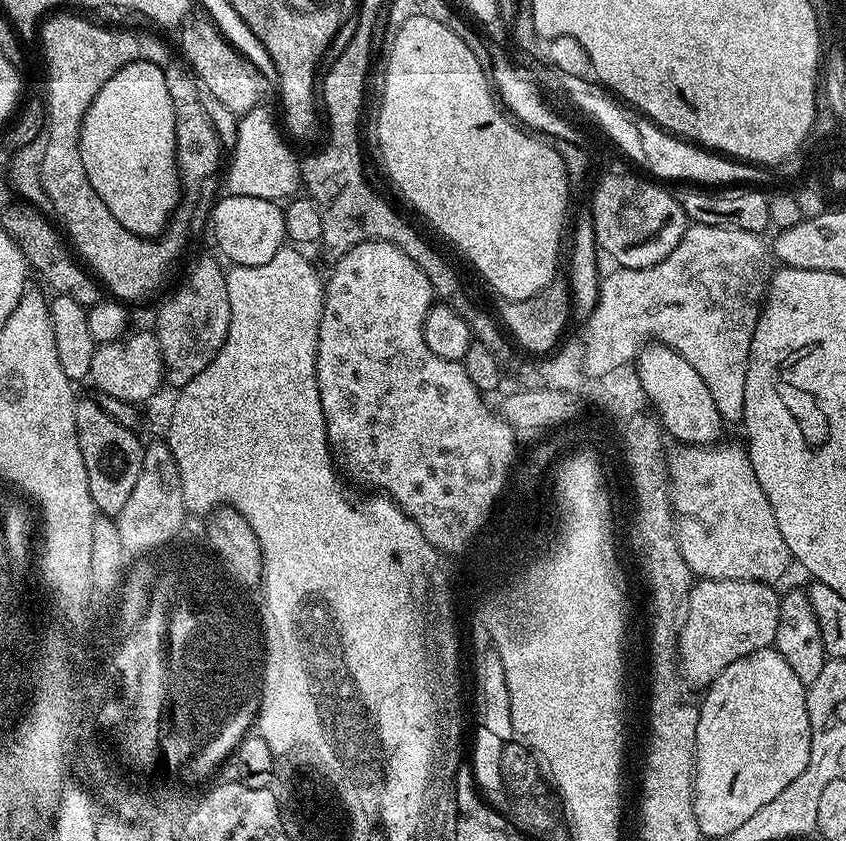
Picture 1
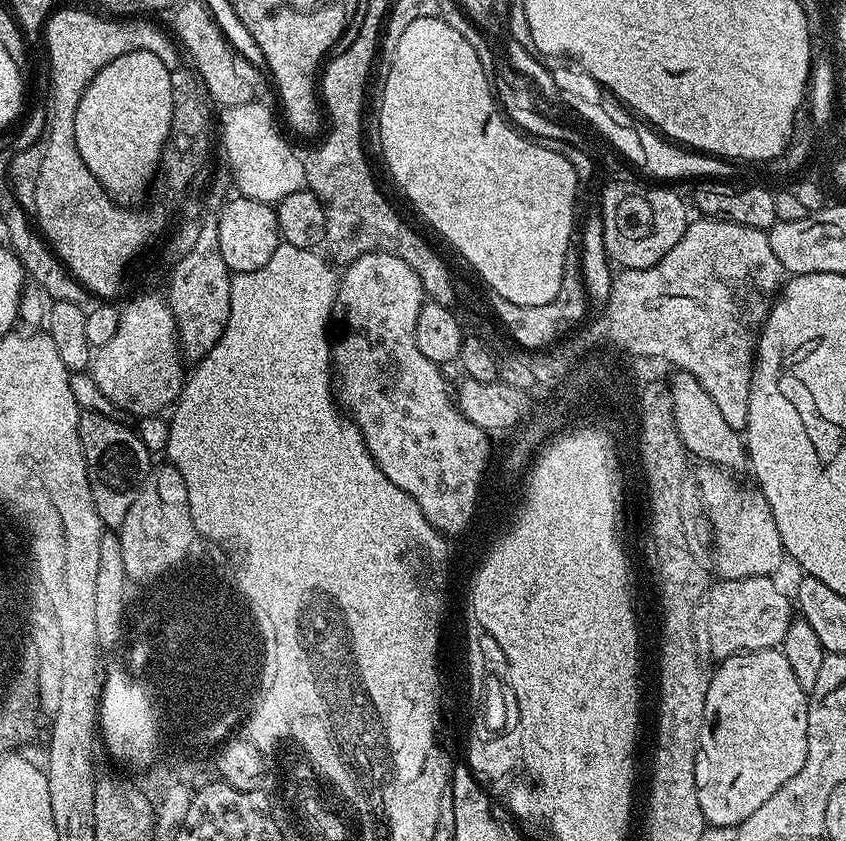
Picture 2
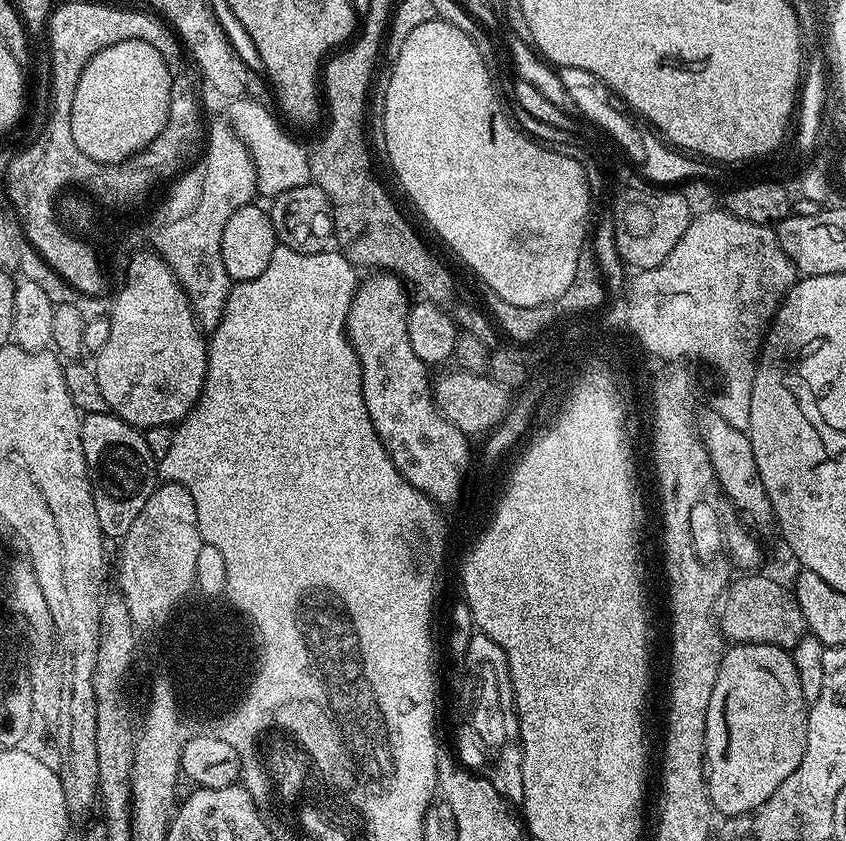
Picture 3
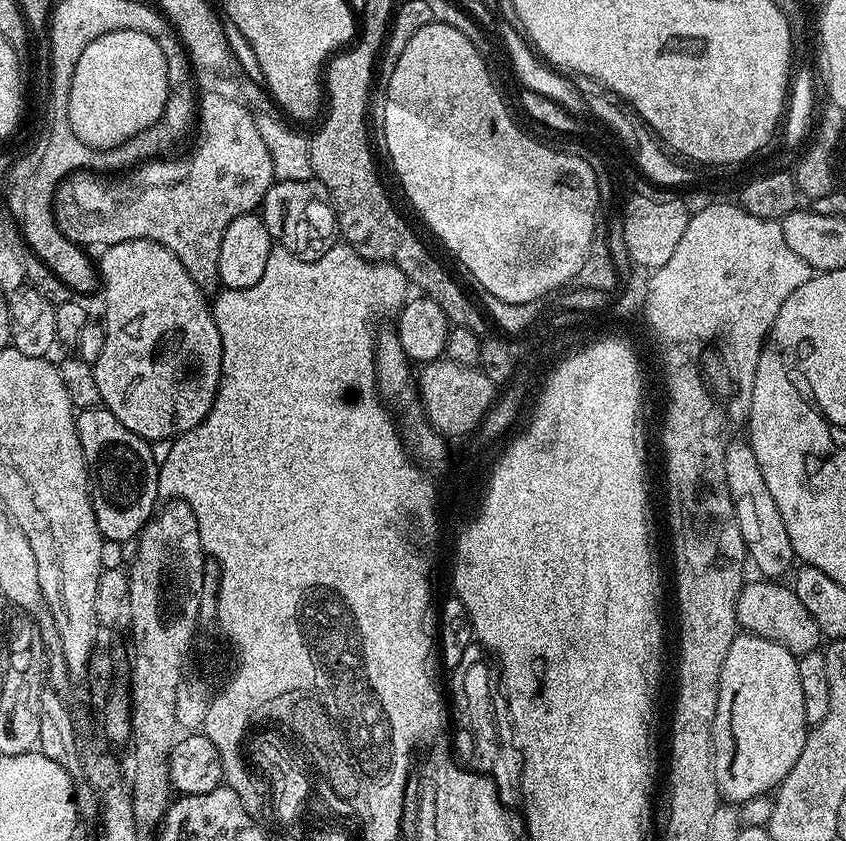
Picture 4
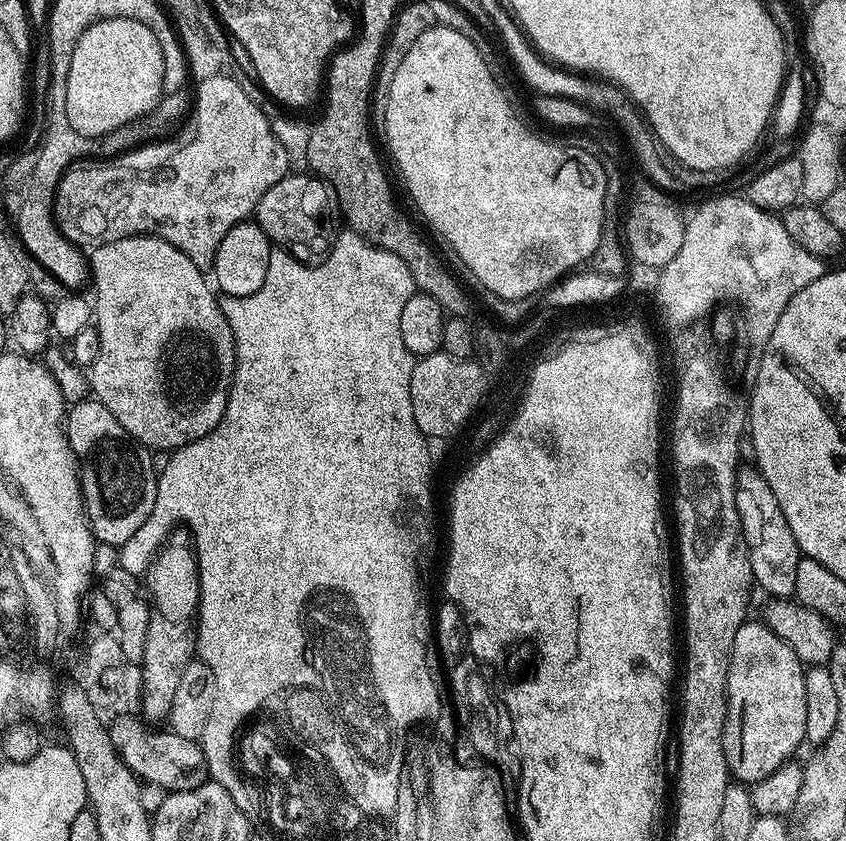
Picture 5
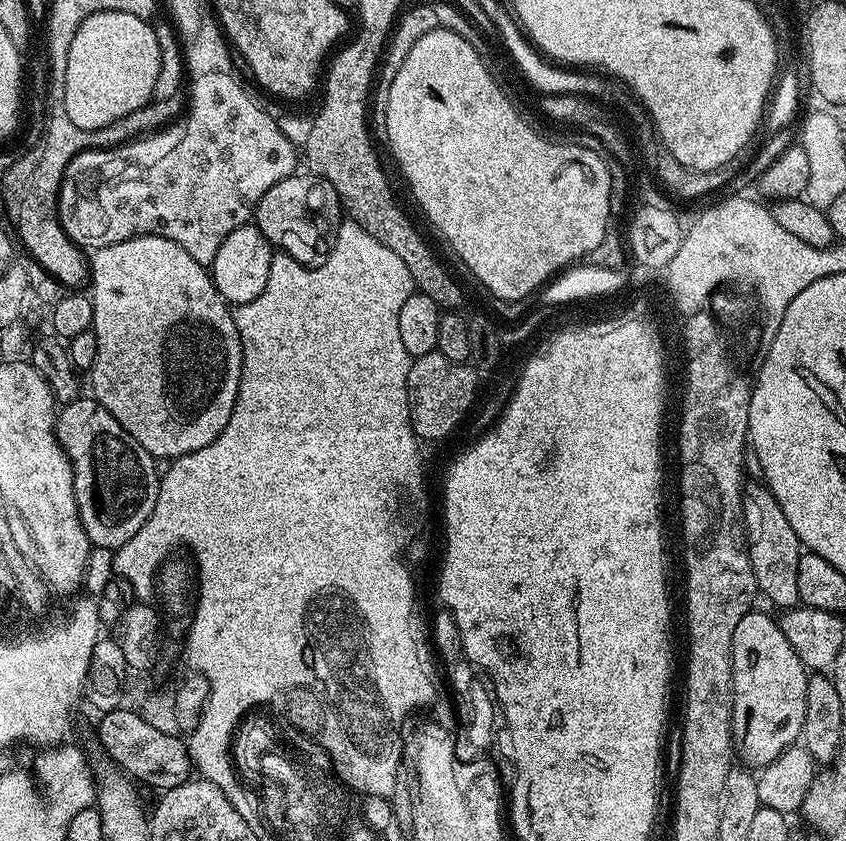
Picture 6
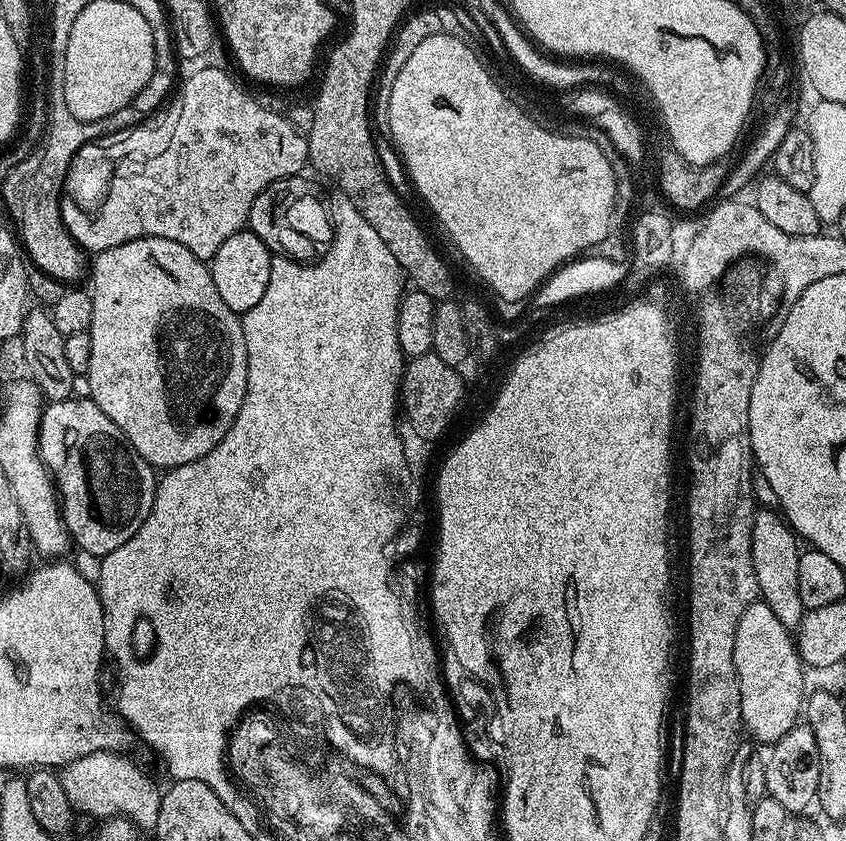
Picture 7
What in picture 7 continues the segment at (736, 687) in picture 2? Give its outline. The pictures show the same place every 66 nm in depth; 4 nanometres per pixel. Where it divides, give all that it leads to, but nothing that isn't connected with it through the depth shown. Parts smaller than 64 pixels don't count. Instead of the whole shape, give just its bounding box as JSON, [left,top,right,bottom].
[734,602,806,746]

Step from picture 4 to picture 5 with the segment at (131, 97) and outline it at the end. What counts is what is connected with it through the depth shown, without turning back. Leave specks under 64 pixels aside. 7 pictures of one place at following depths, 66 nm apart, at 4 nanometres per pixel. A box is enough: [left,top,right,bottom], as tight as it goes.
[62,18,165,137]

